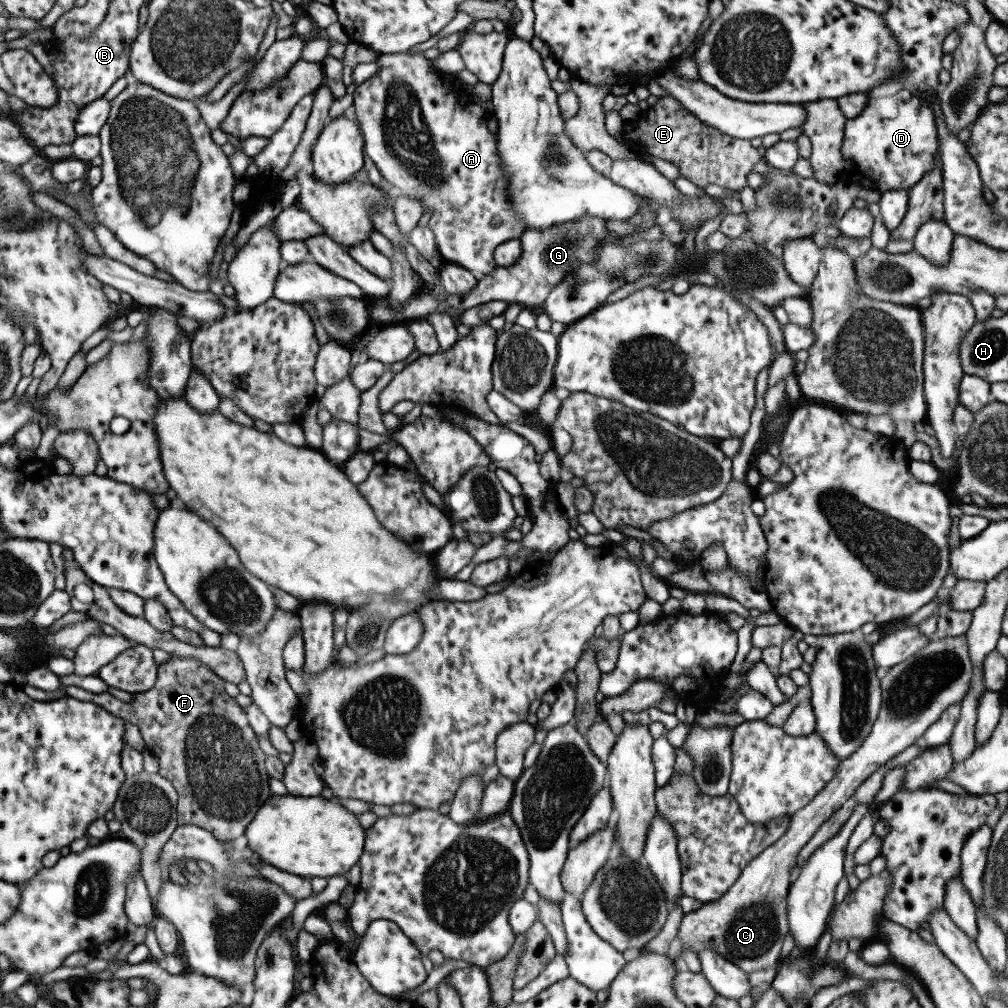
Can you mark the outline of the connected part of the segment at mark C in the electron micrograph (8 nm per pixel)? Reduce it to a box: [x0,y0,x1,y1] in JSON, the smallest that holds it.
[676,634,972,973]

